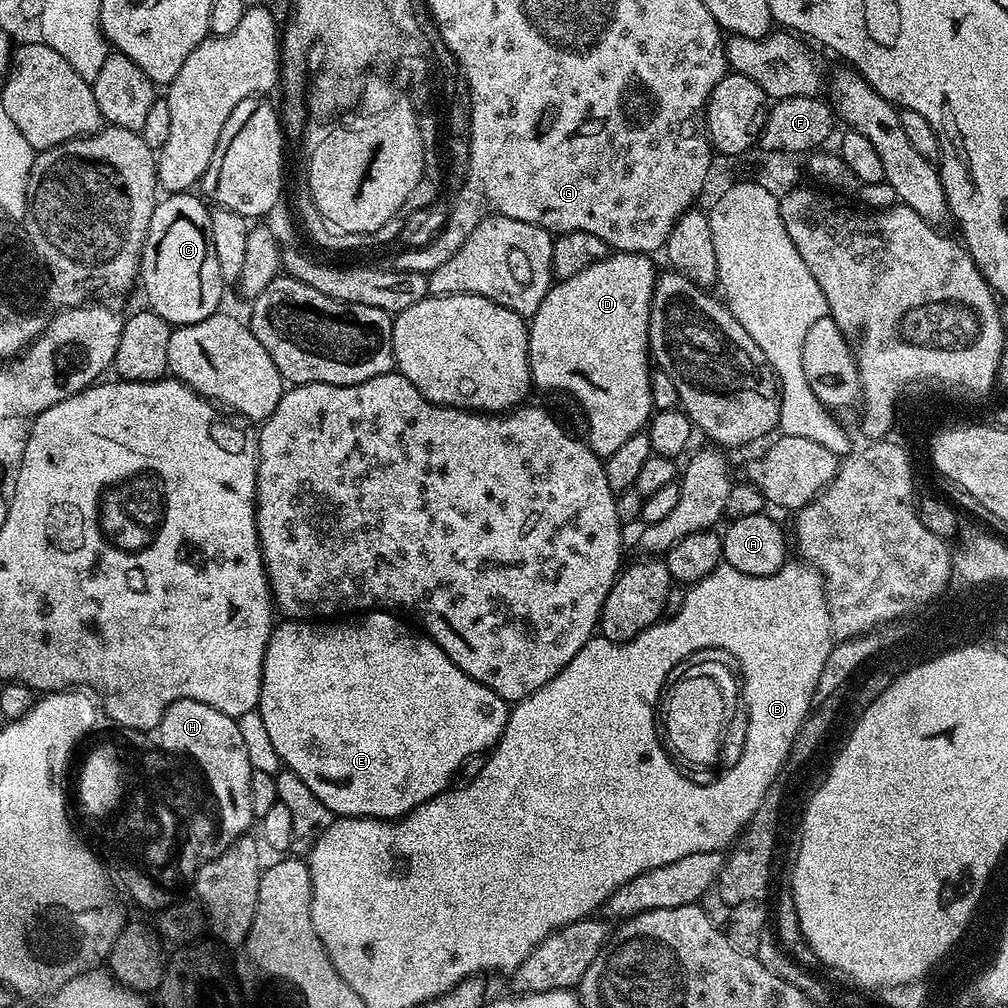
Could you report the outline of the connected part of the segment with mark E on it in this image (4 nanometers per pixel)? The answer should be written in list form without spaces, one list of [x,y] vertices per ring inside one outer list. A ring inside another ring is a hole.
[[[372,610],[364,616],[361,620],[356,620],[353,624],[332,624],[336,622],[313,622],[312,620],[294,620],[291,618],[285,619],[285,624],[277,623],[272,632],[271,642],[268,644],[267,654],[264,657],[264,689],[260,695],[260,703],[258,710],[260,714],[266,716],[266,726],[270,730],[270,736],[278,748],[278,752],[282,759],[286,763],[290,764],[291,768],[306,784],[309,788],[325,805],[330,809],[337,817],[341,816],[375,816],[378,820],[395,820],[401,816],[405,816],[408,812],[413,812],[418,806],[422,806],[427,800],[433,800],[435,796],[440,795],[442,792],[447,792],[452,780],[456,776],[456,771],[467,762],[471,756],[476,756],[479,752],[487,753],[489,750],[495,748],[496,743],[500,741],[501,736],[504,734],[504,727],[508,721],[508,713],[510,711],[509,701],[500,697],[497,692],[490,690],[482,682],[478,682],[474,678],[470,678],[470,674],[466,674],[462,669],[452,661],[449,656],[442,651],[436,641],[427,634],[421,634],[411,623],[403,624],[399,615],[393,614],[387,610]]]

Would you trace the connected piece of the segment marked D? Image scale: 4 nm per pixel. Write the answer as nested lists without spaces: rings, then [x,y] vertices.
[[[613,251],[611,254],[602,257],[598,262],[586,266],[586,270],[578,270],[578,274],[574,274],[574,278],[556,280],[552,289],[546,294],[546,298],[542,298],[542,306],[538,306],[538,310],[530,317],[530,323],[528,324],[528,361],[531,364],[533,385],[537,389],[549,388],[552,392],[569,392],[584,407],[584,412],[588,415],[586,443],[601,458],[607,458],[610,454],[614,454],[614,450],[620,449],[622,442],[626,442],[626,438],[645,431],[648,421],[654,415],[651,398],[653,369],[648,368],[648,344],[650,345],[648,312],[652,308],[652,295],[656,289],[658,268],[652,265],[652,260],[651,255],[643,252]]]

